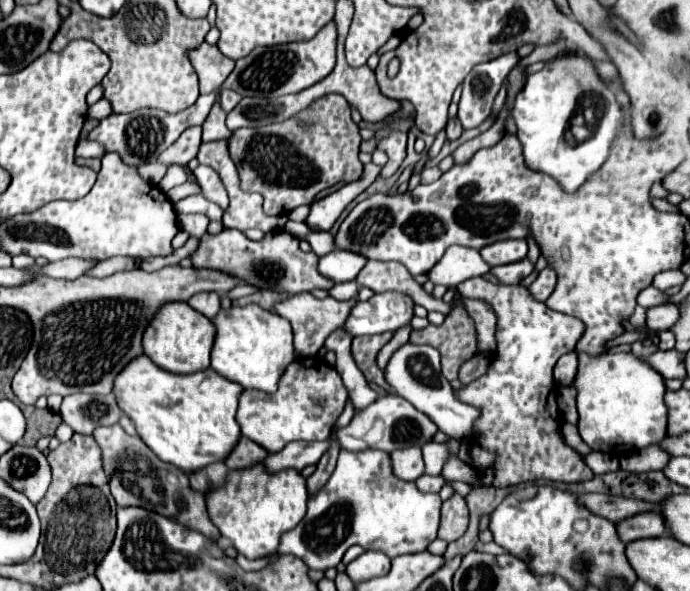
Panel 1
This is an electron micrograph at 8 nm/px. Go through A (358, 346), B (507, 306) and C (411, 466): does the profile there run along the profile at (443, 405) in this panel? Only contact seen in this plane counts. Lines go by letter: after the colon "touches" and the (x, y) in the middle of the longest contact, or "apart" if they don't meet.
A: touches (385, 380)
B: touches (472, 405)
C: apart

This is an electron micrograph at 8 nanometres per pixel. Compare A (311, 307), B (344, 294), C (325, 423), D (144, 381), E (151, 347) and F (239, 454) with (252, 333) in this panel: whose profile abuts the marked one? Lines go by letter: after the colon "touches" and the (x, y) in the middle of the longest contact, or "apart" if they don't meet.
A: touches (290, 327)
B: apart
C: touches (276, 386)
D: touches (226, 378)
E: touches (213, 343)
F: apart

